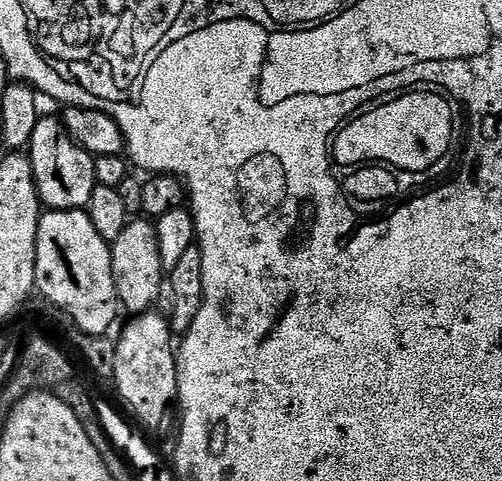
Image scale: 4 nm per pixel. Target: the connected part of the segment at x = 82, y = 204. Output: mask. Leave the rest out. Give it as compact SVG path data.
M45 115L34 126L32 140L26 149L26 155L32 162L34 170L34 182L36 183L36 193L40 196L41 205L48 210L70 210L78 208L87 209L92 193L94 192L97 182L94 174L94 158L86 150L82 150L76 145L64 128L59 119Z

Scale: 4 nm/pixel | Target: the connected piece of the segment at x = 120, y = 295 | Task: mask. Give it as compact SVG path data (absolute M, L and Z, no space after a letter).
M132 218L121 234L110 244L112 273L116 283L116 298L121 309L128 314L139 314L153 307L166 284L166 271L159 256L156 225L148 218Z

